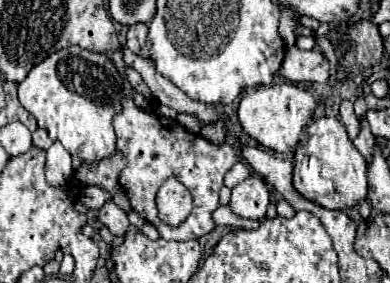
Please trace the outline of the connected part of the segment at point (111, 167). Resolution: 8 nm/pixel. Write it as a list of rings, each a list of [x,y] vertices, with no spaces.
[[[117,151],[116,155],[110,157],[110,159],[104,159],[104,161],[91,165],[81,164],[80,169],[74,172],[74,176],[78,177],[84,185],[100,185],[100,187],[104,187],[112,195],[112,201],[120,209],[130,213],[132,211],[130,201],[126,199],[124,191],[118,185],[118,177],[126,165],[126,158],[121,152]]]

